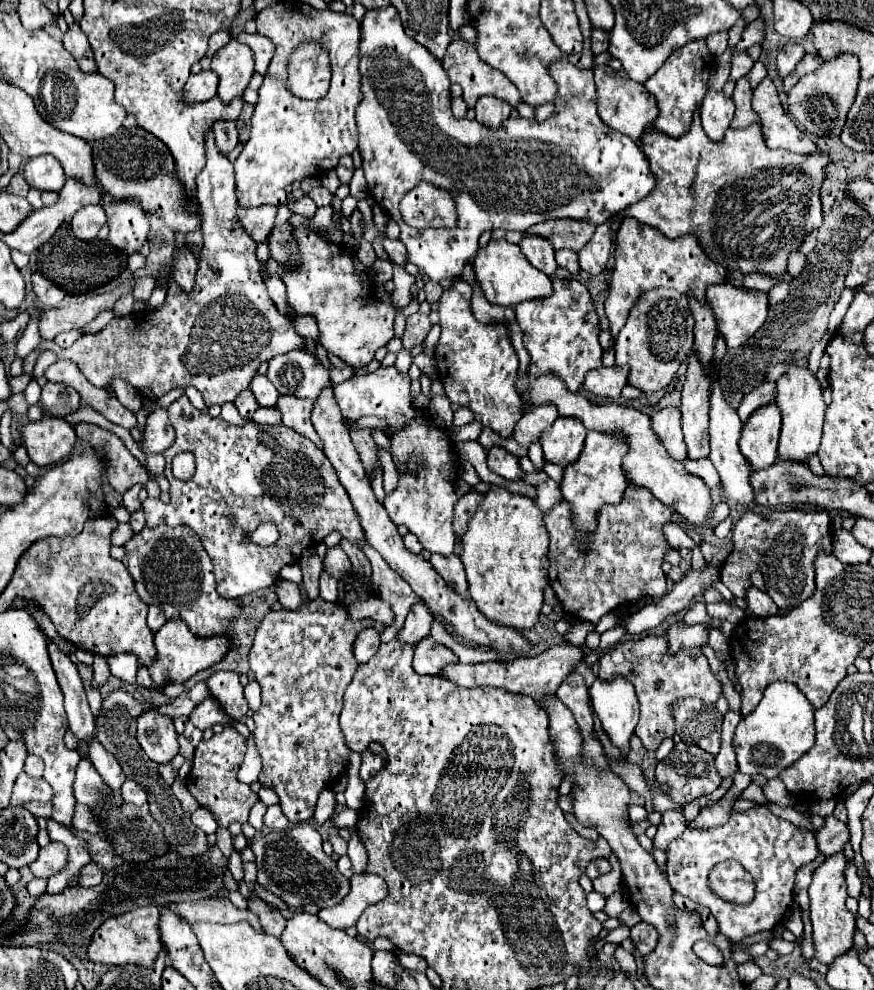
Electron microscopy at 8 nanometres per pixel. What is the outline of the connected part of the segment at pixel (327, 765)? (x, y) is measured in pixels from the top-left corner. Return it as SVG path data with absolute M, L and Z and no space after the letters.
M316 598L302 604L302 610L268 612L256 630L248 662L258 684L262 686L262 706L252 716L256 722L254 738L262 758L262 774L258 780L276 790L280 806L290 824L308 822L314 814L320 792L334 786L348 770L348 758L352 750L346 744L338 716L342 710L344 690L358 670L358 662L354 658L354 640L372 624L372 618L350 618L348 610L338 602Z

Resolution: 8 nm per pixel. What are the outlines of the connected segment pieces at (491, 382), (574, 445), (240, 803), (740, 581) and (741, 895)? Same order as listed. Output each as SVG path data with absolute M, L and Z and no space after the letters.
M456 278L452 286L442 292L438 300L438 314L440 314L440 326L442 326L442 336L436 348L438 376L440 376L440 382L444 384L444 390L450 402L470 408L478 422L492 428L500 436L510 436L516 422L522 418L522 402L514 388L514 382L518 376L518 356L510 342L508 326L504 326L502 322L490 322L490 324L478 322L472 314L470 300L472 300L472 286L466 280L462 282L462 278Z
M558 418L540 438L546 462L558 466L572 464L584 448L586 432L588 430L576 418Z
M226 726L224 732L214 734L208 740L200 740L194 752L194 766L188 774L186 788L202 808L208 808L214 814L220 828L228 828L232 822L240 824L248 822L250 808L260 800L258 794L252 792L250 784L242 784L236 778L236 772L244 762L244 754L246 754L246 740L230 726Z
M826 510L800 512L746 512L732 530L734 546L742 546L738 554L730 554L722 566L720 580L728 590L742 598L750 586L750 574L760 570L770 588L770 596L778 608L792 608L804 602L814 592L814 558L818 550L832 550L832 528Z
M722 862L710 874L710 888L729 902L748 904L754 898L754 880L738 862Z

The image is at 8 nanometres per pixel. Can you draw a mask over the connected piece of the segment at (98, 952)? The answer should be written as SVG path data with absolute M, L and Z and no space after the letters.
M144 906L128 914L108 918L92 936L92 942L88 946L88 960L94 964L110 966L110 968L120 964L136 964L142 968L150 968L164 948L160 940L158 916L160 916L158 906Z

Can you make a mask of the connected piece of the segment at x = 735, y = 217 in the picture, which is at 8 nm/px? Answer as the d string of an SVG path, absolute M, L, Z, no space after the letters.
M696 112L690 130L680 138L670 138L662 132L646 130L642 136L642 150L658 184L642 202L626 208L624 216L632 214L632 218L662 230L662 234L668 238L686 234L696 236L702 242L706 254L710 254L710 258L714 258L714 262L722 264L726 270L738 270L742 274L766 272L772 278L782 278L786 272L788 256L802 246L808 234L822 226L824 216L820 188L826 176L826 168L832 162L830 154L814 152L804 156L786 150L772 150L766 146L760 122L742 130L728 128L720 142L712 142L704 134L700 116Z

